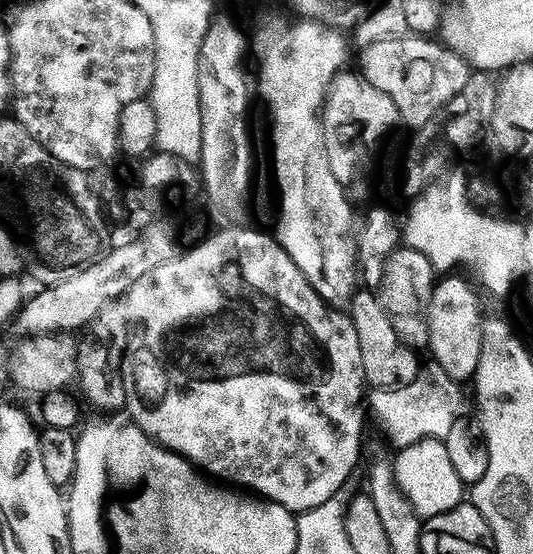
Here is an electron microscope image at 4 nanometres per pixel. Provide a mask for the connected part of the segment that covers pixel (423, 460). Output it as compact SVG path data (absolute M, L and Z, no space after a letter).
M422 439L412 442L393 453L392 471L394 483L406 496L406 501L414 505L419 517L435 516L441 512L452 510L463 503L464 485L462 479L452 470L452 462L448 462L448 450L441 439Z

